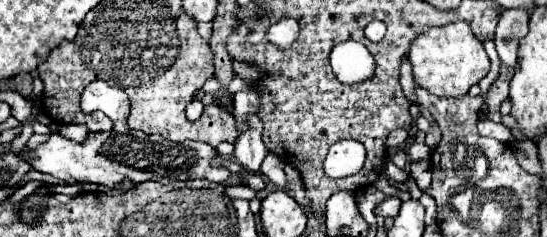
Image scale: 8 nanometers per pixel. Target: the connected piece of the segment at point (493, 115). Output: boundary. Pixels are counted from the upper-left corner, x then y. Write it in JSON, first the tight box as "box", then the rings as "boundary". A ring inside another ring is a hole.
{"box":[486,68,514,122],"boundary":[[[506,68],[500,70],[500,76],[496,78],[496,82],[492,84],[492,88],[486,94],[486,104],[488,104],[488,118],[492,122],[502,122],[502,114],[500,114],[500,104],[508,98],[508,86],[512,80],[514,72],[506,72]]]}

